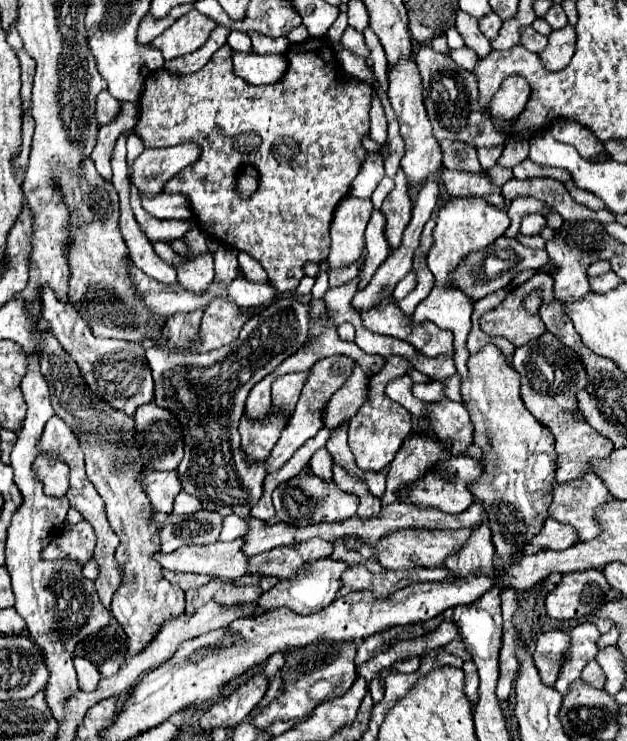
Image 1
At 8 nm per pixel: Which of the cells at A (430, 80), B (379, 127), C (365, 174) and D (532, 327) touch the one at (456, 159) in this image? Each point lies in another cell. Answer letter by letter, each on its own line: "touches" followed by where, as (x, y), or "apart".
A: touches (459, 141)
B: apart
C: apart
D: apart

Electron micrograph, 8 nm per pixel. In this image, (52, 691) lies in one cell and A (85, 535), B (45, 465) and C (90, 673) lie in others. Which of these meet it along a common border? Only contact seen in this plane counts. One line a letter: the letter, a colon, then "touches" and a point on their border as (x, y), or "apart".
A: touches (59, 559)
B: touches (41, 482)
C: touches (75, 673)

